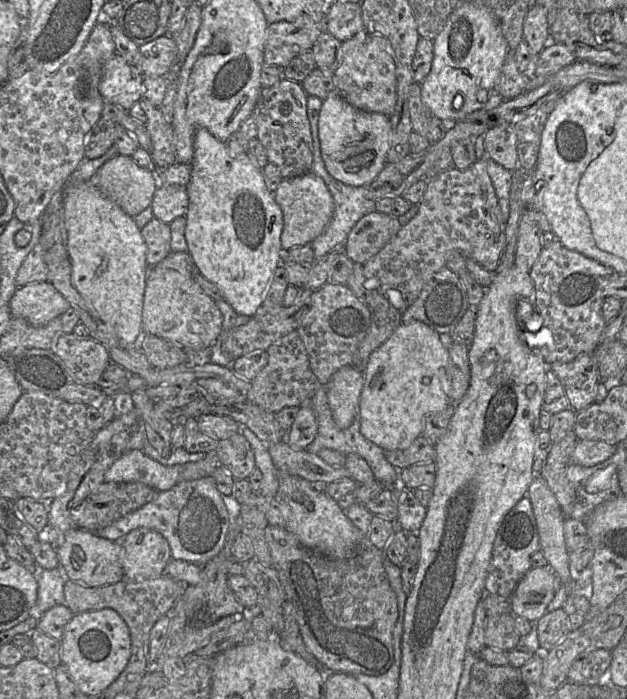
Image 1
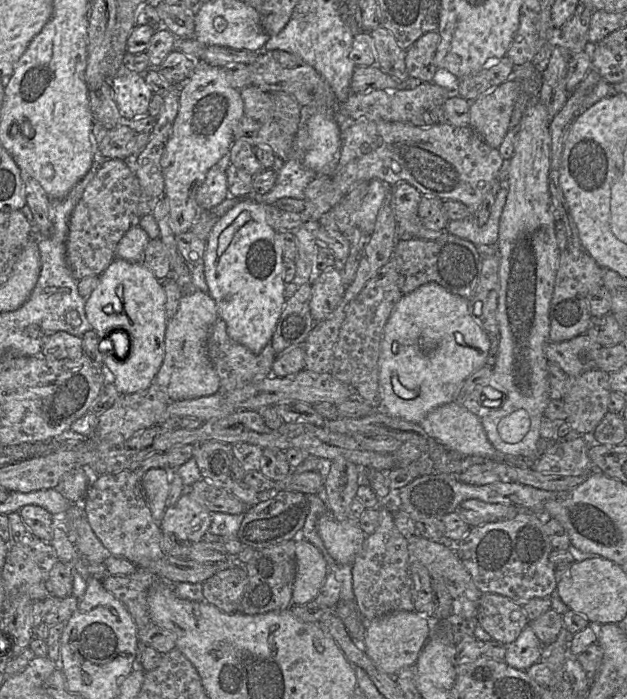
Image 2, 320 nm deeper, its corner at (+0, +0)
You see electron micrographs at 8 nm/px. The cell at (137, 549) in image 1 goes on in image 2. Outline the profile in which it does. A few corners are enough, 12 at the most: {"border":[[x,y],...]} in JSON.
{"border":[[185,491],[159,527],[180,541],[207,536],[212,512]]}

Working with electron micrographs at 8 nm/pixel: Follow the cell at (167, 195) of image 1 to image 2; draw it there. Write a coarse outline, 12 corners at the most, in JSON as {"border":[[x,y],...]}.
{"border":[[216,164],[198,188],[196,202],[210,210],[228,196],[226,170]]}

